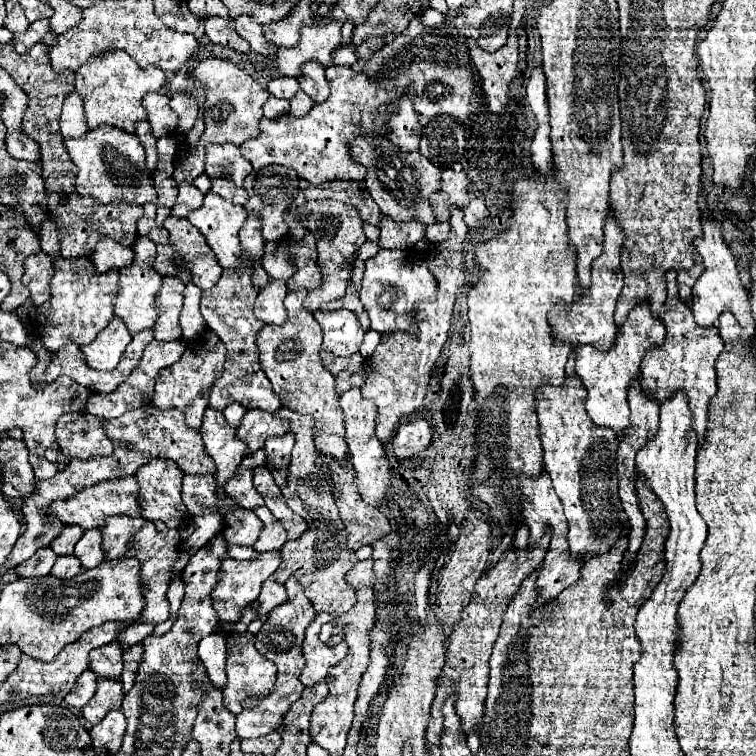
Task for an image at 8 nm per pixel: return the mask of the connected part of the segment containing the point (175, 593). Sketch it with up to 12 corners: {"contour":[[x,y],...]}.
{"contour":[[183,575],[171,581],[167,599],[169,613],[177,617],[185,595]]}

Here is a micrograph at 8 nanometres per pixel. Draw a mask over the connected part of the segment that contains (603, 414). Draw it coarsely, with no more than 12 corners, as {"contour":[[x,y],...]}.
{"contour":[[637,305],[615,347],[577,349],[587,415],[621,437],[627,391],[665,327]]}

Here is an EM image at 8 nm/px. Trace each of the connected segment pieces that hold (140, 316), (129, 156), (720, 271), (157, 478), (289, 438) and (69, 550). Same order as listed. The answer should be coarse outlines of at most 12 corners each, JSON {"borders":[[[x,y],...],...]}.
{"borders":[[[151,239],[119,269],[115,315],[131,335],[155,325],[161,275]],[[111,125],[63,139],[77,193],[155,203],[145,151]],[[709,219],[695,247],[705,273],[693,285],[699,327],[717,327],[731,311],[741,339],[751,343],[755,321],[749,293],[721,229]],[[151,459],[137,473],[145,519],[168,528],[190,518],[181,501],[183,471]],[[293,433],[265,443],[271,475],[283,487],[291,459]],[[67,525],[51,549],[57,555],[73,555],[75,543],[85,531],[75,525]]]}

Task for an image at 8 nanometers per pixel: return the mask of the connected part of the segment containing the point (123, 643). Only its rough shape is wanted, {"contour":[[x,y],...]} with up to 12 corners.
{"contour":[[133,623],[119,631],[115,641],[123,651],[141,643],[155,627]]}

